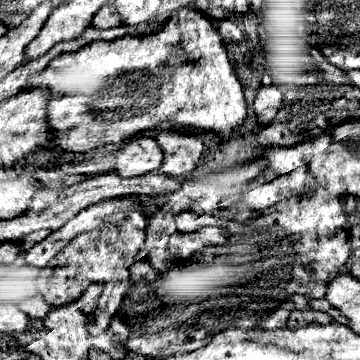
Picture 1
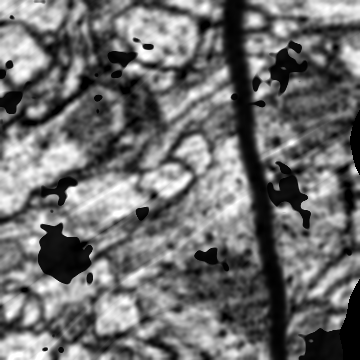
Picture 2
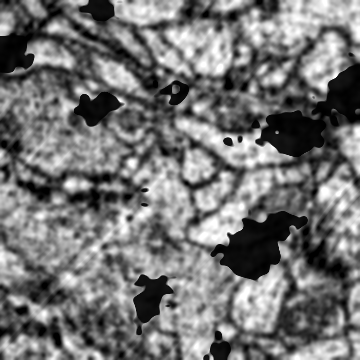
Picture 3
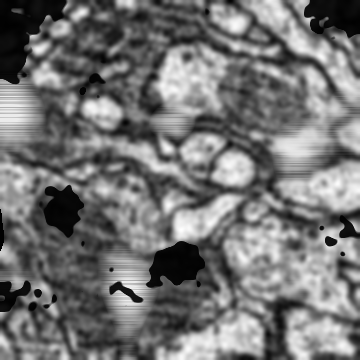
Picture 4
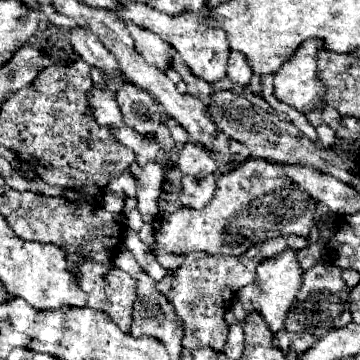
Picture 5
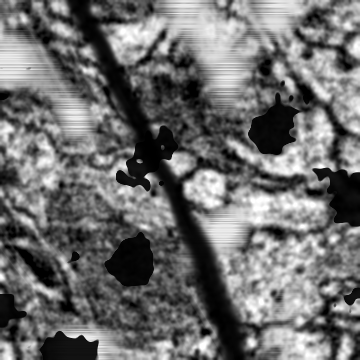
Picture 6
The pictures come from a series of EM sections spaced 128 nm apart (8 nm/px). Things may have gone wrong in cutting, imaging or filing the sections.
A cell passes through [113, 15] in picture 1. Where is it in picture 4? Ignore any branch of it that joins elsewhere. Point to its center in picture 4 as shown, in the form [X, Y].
[258, 35]

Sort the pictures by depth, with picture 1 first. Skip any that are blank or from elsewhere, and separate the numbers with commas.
1, 4, 6, 2, 3, 5

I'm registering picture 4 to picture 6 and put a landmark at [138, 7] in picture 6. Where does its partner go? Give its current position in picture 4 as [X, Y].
[154, 1]

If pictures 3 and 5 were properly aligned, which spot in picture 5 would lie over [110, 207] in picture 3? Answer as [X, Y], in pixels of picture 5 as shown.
[108, 202]

